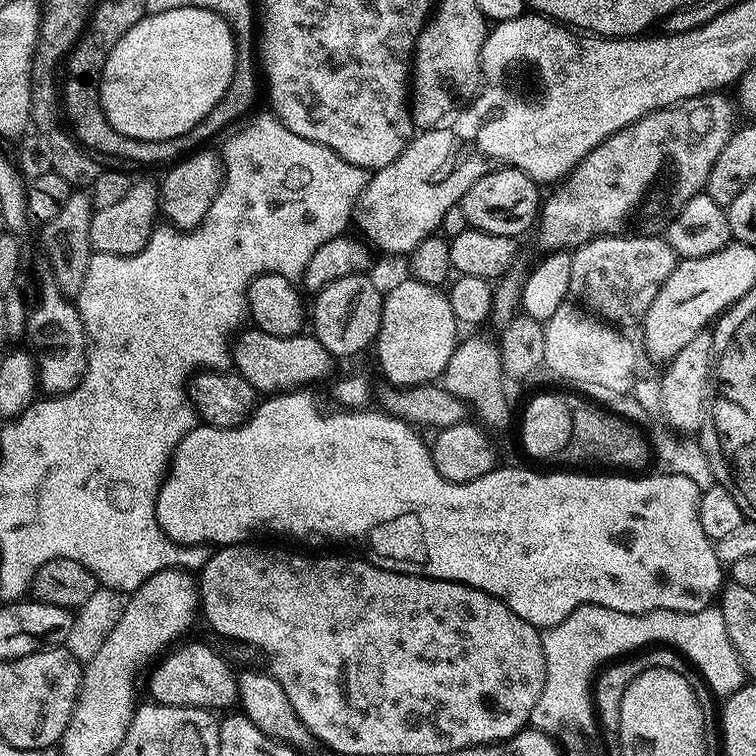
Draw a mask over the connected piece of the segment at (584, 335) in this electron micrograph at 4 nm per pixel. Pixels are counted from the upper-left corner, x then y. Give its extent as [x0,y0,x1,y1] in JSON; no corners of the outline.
[543,302,636,394]

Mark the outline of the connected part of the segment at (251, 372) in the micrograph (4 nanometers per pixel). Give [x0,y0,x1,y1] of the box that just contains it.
[231,326,334,394]

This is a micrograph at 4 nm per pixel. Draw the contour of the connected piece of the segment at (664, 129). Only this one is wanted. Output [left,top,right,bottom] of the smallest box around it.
[535,92,733,250]

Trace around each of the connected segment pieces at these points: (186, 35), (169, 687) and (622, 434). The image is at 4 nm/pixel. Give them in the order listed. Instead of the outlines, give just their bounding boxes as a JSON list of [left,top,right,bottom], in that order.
[[100,8,236,142],[148,642,238,710],[559,398,654,474]]

